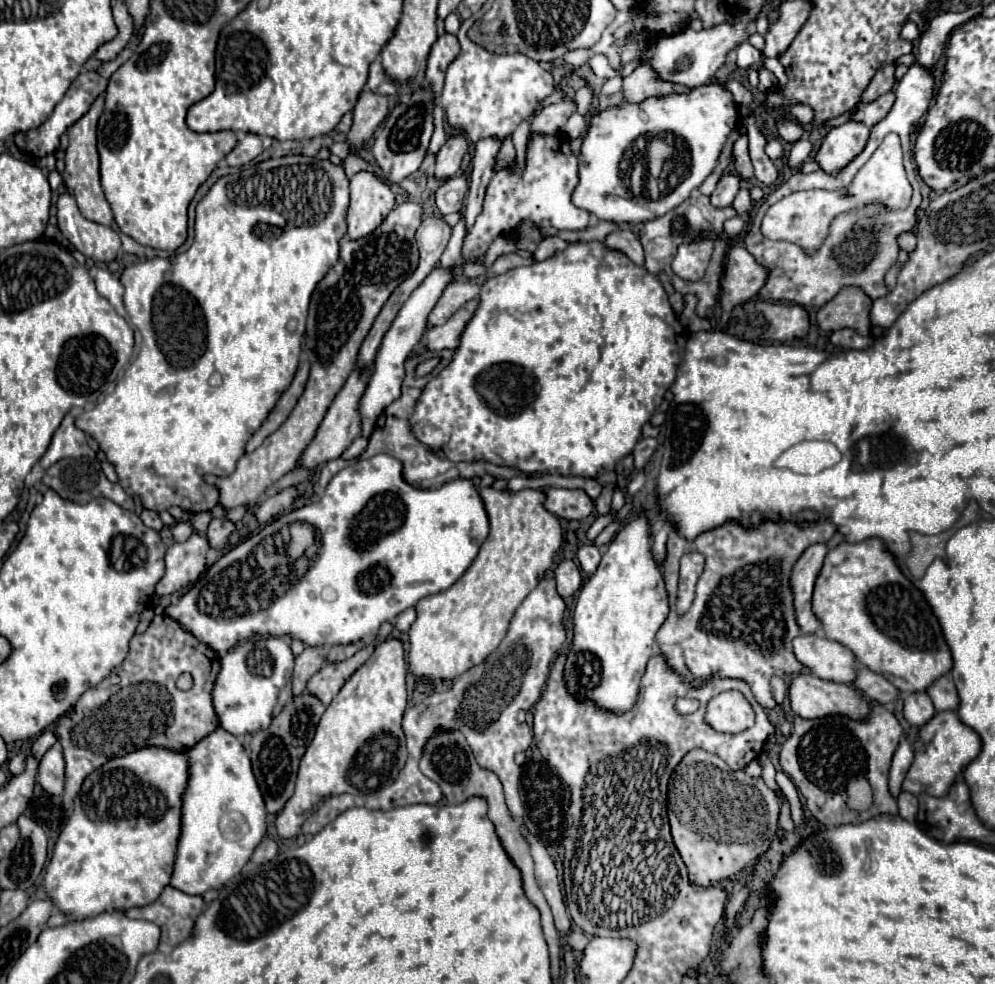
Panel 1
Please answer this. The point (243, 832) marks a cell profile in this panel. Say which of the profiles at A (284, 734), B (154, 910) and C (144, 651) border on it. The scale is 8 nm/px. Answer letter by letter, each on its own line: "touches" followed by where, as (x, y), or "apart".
A: touches (256, 781)
B: touches (183, 891)
C: touches (201, 739)

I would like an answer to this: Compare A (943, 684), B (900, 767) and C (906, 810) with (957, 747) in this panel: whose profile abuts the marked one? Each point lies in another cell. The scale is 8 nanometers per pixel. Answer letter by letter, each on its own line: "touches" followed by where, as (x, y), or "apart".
A: touches (946, 709)
B: touches (908, 768)
C: touches (910, 793)

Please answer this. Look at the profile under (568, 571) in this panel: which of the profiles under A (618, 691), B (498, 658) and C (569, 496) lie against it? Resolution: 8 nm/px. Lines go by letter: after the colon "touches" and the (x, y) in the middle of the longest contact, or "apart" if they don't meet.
A: touches (580, 586)
B: touches (556, 588)
C: apart

